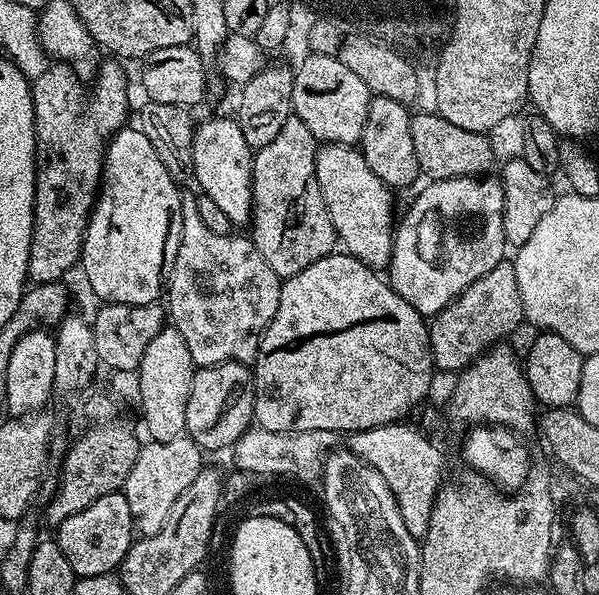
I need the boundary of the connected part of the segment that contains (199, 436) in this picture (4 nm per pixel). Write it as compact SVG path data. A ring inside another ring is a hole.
M222 363L196 370L189 389L189 409L185 409L186 434L204 452L234 448L235 443L252 426L255 418L255 376L246 363Z

